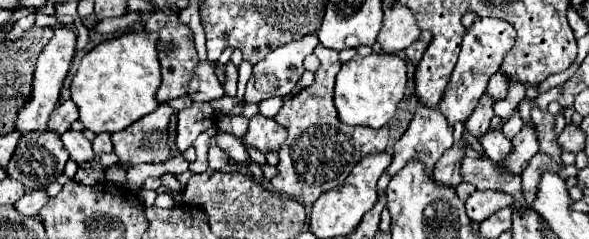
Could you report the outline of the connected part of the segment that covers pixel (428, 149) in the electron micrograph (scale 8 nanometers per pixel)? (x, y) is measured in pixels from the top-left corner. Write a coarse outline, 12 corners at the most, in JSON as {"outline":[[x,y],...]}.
{"outline":[[418,105],[386,169],[394,177],[410,161],[428,177],[452,147],[452,127],[438,109]]}

